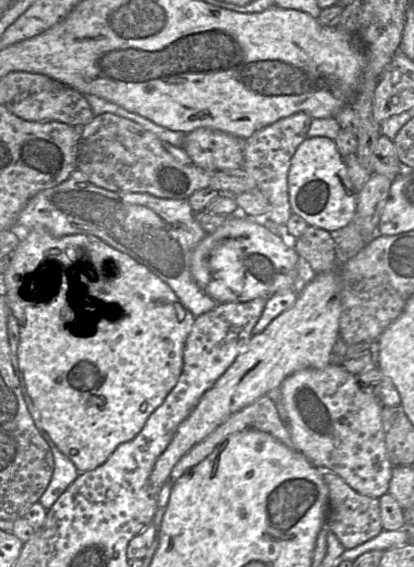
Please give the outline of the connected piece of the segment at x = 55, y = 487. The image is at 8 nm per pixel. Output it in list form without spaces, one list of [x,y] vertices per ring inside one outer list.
[[[34,422],[39,434],[47,442],[54,460],[54,469],[50,482],[39,499],[39,503],[48,510],[59,498],[59,496],[76,480],[79,476],[78,469],[76,466],[59,451],[53,442],[48,442],[40,432],[38,426]]]

